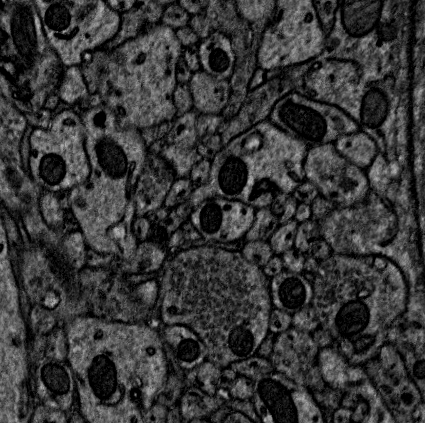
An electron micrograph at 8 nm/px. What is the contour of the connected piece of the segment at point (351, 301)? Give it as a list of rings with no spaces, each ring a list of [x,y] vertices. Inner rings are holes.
[[[332,253],[319,262],[312,281],[311,305],[319,320],[320,327],[328,330],[333,339],[349,339],[355,342],[361,337],[374,337],[390,326],[406,310],[408,287],[401,269],[384,256],[353,256]]]

